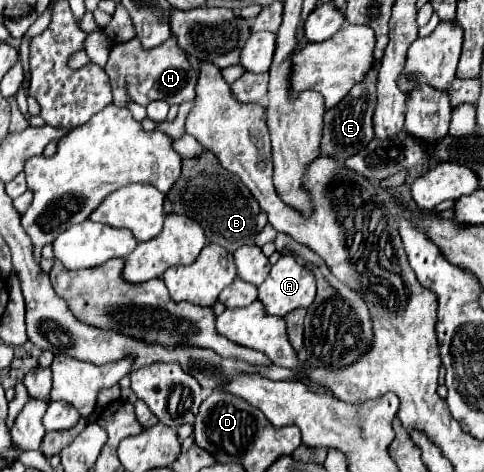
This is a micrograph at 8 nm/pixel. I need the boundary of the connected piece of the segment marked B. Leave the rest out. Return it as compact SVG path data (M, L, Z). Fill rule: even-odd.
M204 149L200 157L182 159L182 173L164 199L164 213L194 219L204 229L206 239L228 249L228 253L234 253L242 245L252 245L254 237L268 223L266 213L260 209L246 185L238 177L230 175L210 149Z

